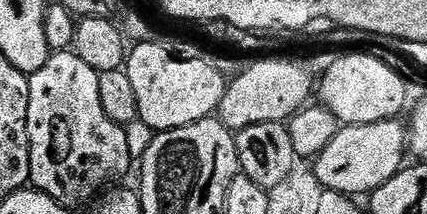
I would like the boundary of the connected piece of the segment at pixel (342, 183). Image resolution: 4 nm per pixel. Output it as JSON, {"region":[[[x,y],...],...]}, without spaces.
{"region":[[[390,118],[377,124],[357,124],[343,126],[333,136],[325,152],[313,160],[313,169],[317,180],[321,180],[324,191],[332,190],[348,196],[369,196],[381,184],[393,180],[405,165],[407,150],[407,132],[399,118]]]}

